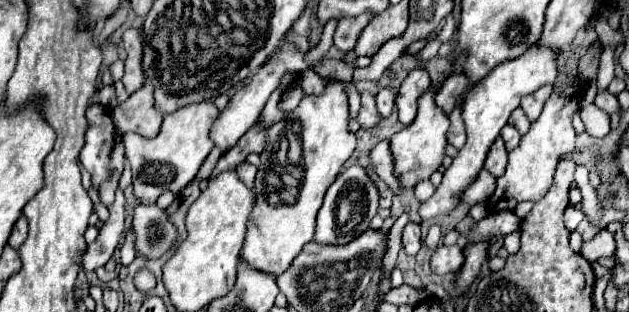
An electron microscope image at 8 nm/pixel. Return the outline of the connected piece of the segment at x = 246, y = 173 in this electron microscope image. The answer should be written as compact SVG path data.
M244 163L244 165L236 167L236 171L238 171L240 179L242 179L242 181L244 181L248 187L254 187L254 177L256 177L256 167L254 167L254 165Z

